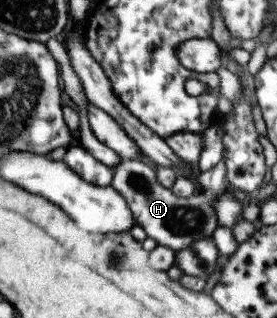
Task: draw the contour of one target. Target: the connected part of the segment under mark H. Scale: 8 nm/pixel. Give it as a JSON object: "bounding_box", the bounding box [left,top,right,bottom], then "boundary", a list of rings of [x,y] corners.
{"bounding_box":[112,147,230,252],"boundary":[[[225,147],[222,150],[222,157],[217,164],[205,171],[200,170],[188,171],[188,169],[180,169],[176,171],[176,176],[187,177],[192,179],[199,185],[200,191],[189,197],[182,197],[174,194],[172,189],[166,188],[160,184],[157,177],[157,167],[144,164],[141,161],[120,161],[120,166],[114,168],[112,171],[114,178],[112,186],[120,194],[124,195],[124,198],[128,201],[130,208],[132,209],[134,218],[138,221],[138,225],[143,227],[143,230],[147,233],[147,236],[154,239],[157,245],[164,245],[176,252],[187,249],[192,243],[199,241],[203,238],[210,238],[218,228],[218,217],[214,208],[217,203],[217,196],[220,193],[230,188],[230,181],[228,180],[228,167],[226,167],[226,160],[223,154],[225,153]]]}

